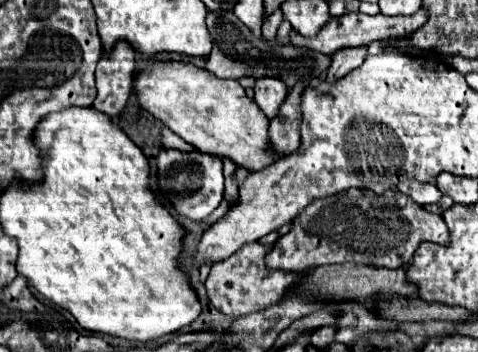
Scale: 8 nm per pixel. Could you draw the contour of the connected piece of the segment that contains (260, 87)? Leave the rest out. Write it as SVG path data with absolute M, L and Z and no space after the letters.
M259 78L255 84L255 102L267 114L269 120L279 114L279 108L285 102L287 94L289 88L275 78Z

